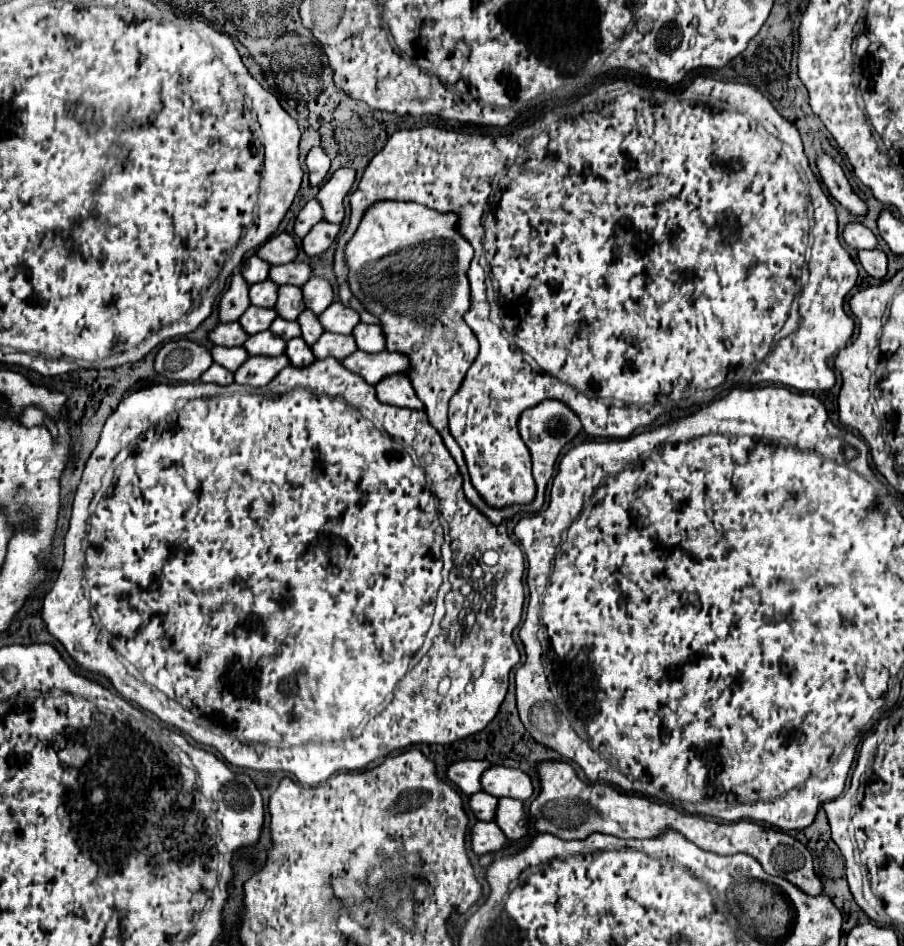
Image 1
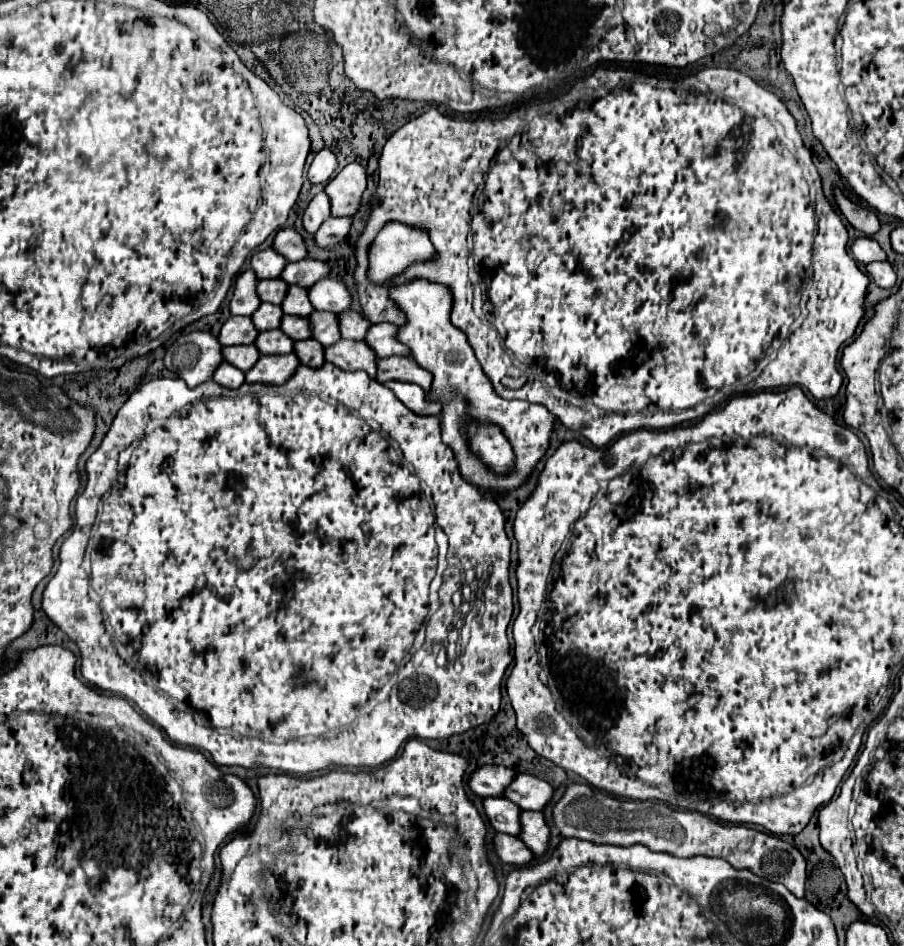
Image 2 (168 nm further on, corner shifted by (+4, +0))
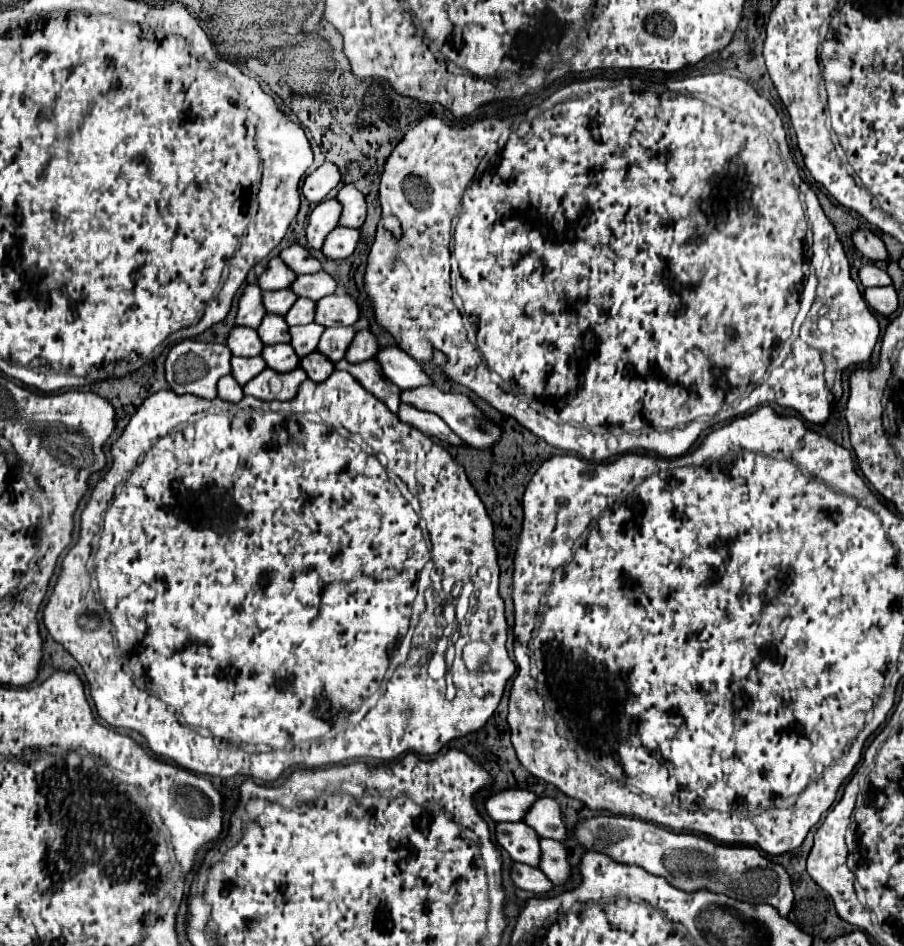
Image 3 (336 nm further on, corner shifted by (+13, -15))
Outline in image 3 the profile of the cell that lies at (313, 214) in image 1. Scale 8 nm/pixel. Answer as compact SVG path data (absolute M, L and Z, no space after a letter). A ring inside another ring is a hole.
M324 199L314 207L314 211L310 213L310 219L308 219L308 227L306 227L308 247L312 247L312 249L322 247L326 235L338 225L340 211L342 211L342 207L338 207L336 199Z

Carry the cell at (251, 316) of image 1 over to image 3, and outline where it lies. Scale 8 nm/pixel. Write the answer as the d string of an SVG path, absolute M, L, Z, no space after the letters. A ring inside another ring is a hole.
M270 313L264 315L264 319L256 331L258 331L264 345L276 345L276 343L290 341L288 325L286 325L284 317L278 317L278 315L270 315Z

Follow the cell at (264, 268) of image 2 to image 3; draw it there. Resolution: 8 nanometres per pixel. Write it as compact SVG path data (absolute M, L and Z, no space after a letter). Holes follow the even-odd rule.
M280 257L270 259L266 271L258 277L258 287L262 291L274 291L274 289L284 289L296 279L296 273L292 273Z

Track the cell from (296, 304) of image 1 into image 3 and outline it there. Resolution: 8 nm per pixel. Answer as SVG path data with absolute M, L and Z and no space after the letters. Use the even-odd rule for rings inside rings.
M298 299L290 311L284 315L286 325L306 325L314 321L314 301L310 299Z

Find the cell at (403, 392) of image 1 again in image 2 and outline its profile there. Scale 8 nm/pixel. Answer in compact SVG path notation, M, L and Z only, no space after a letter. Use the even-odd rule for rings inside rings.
M387 382L387 388L393 390L393 394L409 408L415 410L417 414L439 414L441 404L435 400L427 400L425 392L415 386L415 384L403 384L403 382Z

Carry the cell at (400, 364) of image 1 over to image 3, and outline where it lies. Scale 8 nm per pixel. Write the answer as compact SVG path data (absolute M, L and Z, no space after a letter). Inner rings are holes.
M424 385L424 387L416 387L416 389L406 389L400 391L400 401L408 403L420 411L432 411L438 417L442 417L446 421L446 425L466 443L470 443L472 447L478 449L486 449L490 445L494 445L500 437L500 427L496 423L492 423L490 419L486 419L476 407L474 403L466 397L466 395L452 395L452 393L442 393L436 385Z

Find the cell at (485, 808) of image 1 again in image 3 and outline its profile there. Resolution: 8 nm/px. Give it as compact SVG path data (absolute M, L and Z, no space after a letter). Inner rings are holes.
M522 821L496 823L496 841L518 863L538 865L538 835Z

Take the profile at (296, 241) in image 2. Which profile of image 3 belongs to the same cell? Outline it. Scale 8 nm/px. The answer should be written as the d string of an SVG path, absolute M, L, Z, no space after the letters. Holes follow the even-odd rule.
M290 245L280 253L280 259L294 271L294 273L318 273L322 269L320 261L314 259L304 247Z

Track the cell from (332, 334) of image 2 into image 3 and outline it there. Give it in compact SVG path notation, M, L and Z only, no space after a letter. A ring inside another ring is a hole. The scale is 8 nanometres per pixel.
M330 327L322 333L320 341L318 341L318 353L322 353L324 357L328 357L332 363L340 361L354 337L356 329L354 327Z

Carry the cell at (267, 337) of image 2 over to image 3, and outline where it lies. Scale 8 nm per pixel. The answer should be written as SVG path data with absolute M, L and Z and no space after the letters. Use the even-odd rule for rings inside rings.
M270 345L264 347L260 355L266 361L266 365L278 373L288 373L300 363L298 355L294 355L294 349L290 345Z

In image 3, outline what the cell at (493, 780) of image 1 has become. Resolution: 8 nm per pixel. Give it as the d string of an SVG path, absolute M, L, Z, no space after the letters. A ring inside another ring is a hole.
M540 797L532 803L530 811L522 819L526 825L530 825L540 837L558 839L562 841L566 837L566 827L562 823L560 807L550 797Z

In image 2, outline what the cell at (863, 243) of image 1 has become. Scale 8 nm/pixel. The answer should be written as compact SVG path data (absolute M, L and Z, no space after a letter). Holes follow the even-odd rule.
M867 236L857 238L857 240L853 242L851 250L853 250L855 260L861 262L861 264L871 264L871 262L877 262L877 260L879 260L879 262L887 260L887 256L885 256L885 252L881 250L881 246L879 246L873 238L867 238Z

